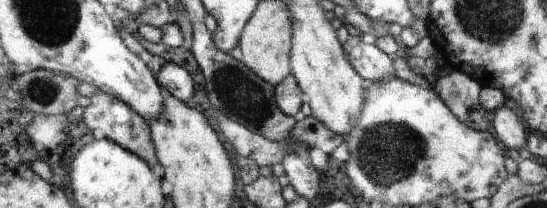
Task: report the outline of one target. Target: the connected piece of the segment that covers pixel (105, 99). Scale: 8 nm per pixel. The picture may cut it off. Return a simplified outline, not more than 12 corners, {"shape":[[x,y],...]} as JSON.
{"shape":[[103,90],[83,113],[90,133],[159,168],[151,125]]}

